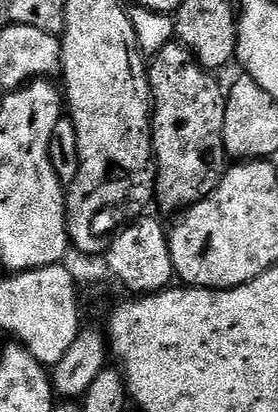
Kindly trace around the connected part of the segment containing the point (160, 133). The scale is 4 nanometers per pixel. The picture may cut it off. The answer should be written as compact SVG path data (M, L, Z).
M172 40L148 62L152 91L154 193L162 210L185 211L212 193L228 169L224 148L224 86L195 62L192 52Z

